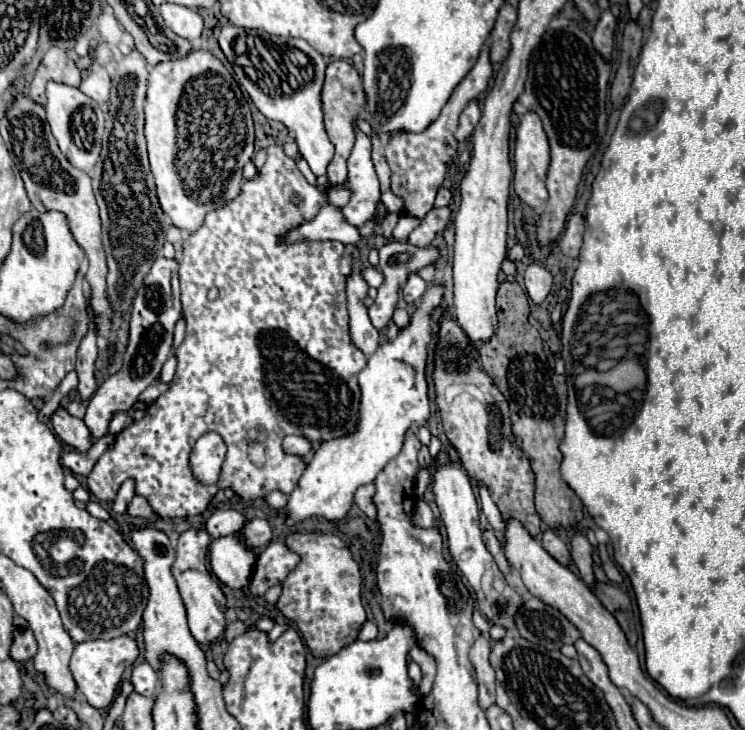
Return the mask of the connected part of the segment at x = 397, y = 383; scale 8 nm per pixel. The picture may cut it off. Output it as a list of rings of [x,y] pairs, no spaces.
[[[433,283],[423,293],[417,309],[413,311],[409,323],[397,331],[393,341],[385,341],[367,361],[367,367],[359,373],[359,421],[351,435],[343,435],[331,441],[323,441],[315,451],[311,463],[301,475],[295,491],[289,495],[287,503],[287,525],[303,521],[307,517],[343,519],[353,503],[357,487],[373,483],[379,471],[401,453],[405,433],[409,429],[419,429],[427,425],[431,409],[427,397],[425,363],[427,349],[431,343],[431,315],[441,307],[445,287]]]

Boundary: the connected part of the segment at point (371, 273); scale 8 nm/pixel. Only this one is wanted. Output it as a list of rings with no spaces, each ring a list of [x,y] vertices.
[[[367,265],[367,267],[361,269],[361,277],[367,281],[369,287],[381,287],[381,283],[385,279],[383,273],[377,267],[371,267],[371,265]]]

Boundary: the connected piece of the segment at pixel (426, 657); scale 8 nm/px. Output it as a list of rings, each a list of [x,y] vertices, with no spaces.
[[[413,647],[409,655],[411,655],[411,659],[421,667],[421,673],[423,673],[423,681],[421,681],[419,693],[421,693],[421,695],[427,695],[427,693],[431,691],[431,685],[433,685],[435,675],[437,675],[437,663],[435,663],[435,659],[433,659],[429,653],[425,653],[425,651],[419,649],[419,647]]]

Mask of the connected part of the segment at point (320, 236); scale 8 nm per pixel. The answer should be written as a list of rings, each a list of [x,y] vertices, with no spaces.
[[[323,207],[315,219],[305,221],[279,237],[281,245],[295,245],[301,241],[341,241],[345,245],[357,245],[361,239],[359,231],[353,225],[347,225],[339,217],[339,207]]]

